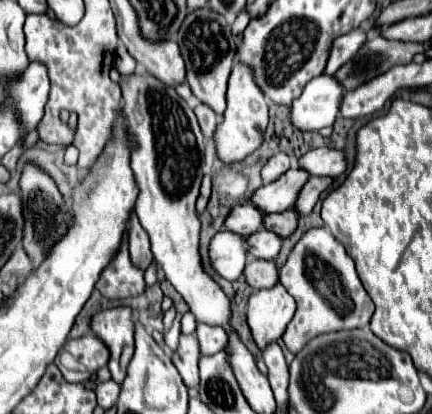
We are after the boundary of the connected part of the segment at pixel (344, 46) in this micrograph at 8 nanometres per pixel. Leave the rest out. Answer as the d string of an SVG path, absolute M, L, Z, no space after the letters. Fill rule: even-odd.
M354 29L354 31L350 31L350 33L338 37L336 43L332 45L332 53L330 53L330 57L328 57L328 65L326 65L326 69L324 69L324 75L336 73L340 65L344 65L346 61L350 61L350 59L356 55L356 51L362 47L362 43L364 43L364 39L366 39L364 35L366 35L364 29Z

